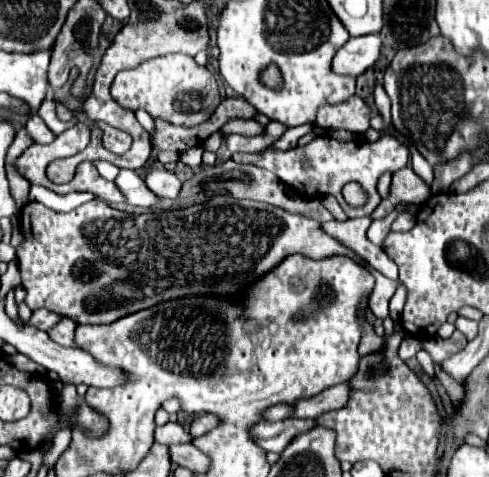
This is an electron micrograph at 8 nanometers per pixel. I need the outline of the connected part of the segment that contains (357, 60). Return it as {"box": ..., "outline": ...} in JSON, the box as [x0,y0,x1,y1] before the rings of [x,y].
{"box":[332,34,382,78],"outline":[[[378,34],[350,38],[342,48],[338,48],[336,56],[332,58],[332,72],[356,78],[378,60],[380,50],[382,40]]]}

